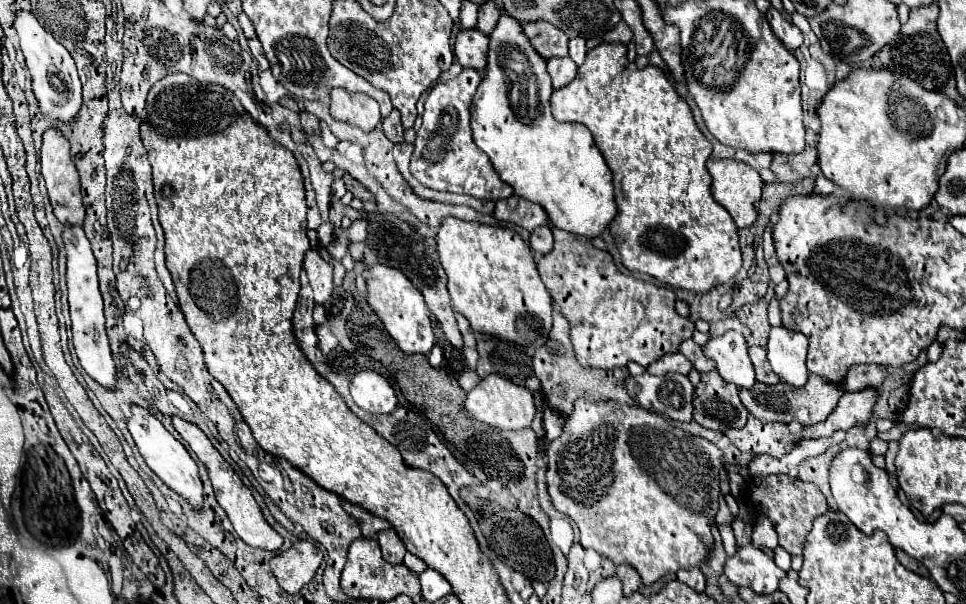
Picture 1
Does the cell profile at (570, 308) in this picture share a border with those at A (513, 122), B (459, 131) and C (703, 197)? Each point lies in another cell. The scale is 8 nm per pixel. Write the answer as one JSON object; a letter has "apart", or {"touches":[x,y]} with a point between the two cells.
{"A":{"touches":[570,233]},"B":"apart","C":{"touches":[635,274]}}

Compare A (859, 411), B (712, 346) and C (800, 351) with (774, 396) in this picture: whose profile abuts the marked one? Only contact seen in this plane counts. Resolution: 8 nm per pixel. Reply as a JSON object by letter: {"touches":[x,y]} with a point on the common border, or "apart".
{"A":{"touches":[829,413]},"B":{"touches":[749,387]},"C":{"touches":[795,386]}}

